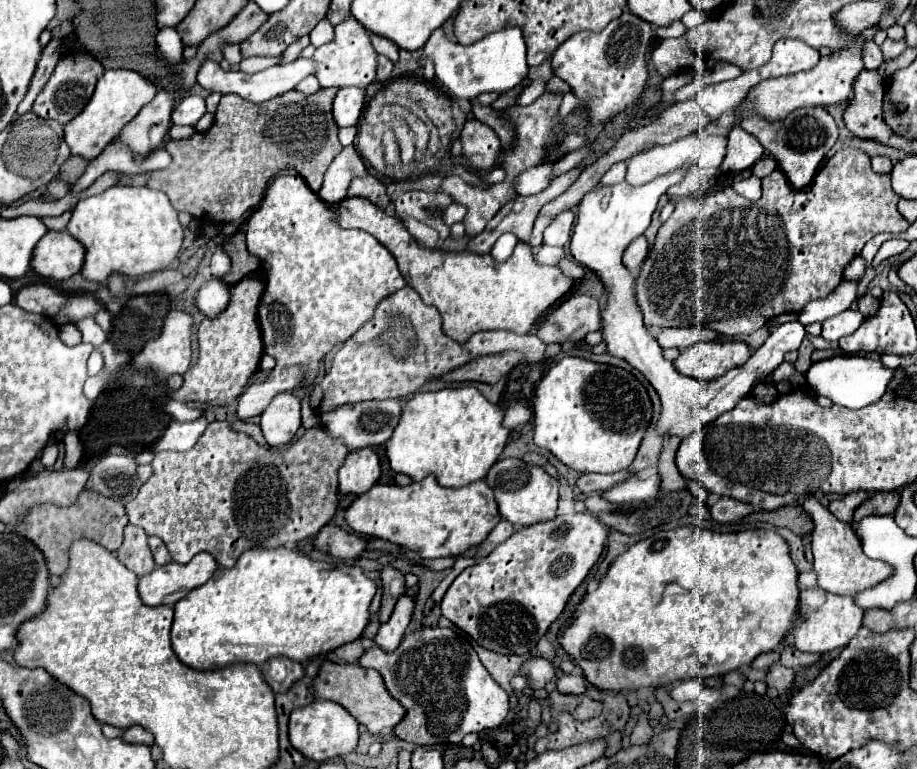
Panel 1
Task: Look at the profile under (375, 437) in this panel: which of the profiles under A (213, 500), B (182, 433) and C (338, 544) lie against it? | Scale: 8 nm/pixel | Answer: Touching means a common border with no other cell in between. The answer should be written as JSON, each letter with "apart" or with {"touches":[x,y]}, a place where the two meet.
{"A":{"touches":[333,438]},"B":"apart","C":"apart"}

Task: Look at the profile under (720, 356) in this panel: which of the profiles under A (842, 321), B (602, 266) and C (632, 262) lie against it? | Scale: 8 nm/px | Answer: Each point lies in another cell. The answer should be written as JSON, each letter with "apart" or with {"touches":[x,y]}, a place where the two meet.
{"A":"apart","B":{"touches":[714,377]},"C":"apart"}

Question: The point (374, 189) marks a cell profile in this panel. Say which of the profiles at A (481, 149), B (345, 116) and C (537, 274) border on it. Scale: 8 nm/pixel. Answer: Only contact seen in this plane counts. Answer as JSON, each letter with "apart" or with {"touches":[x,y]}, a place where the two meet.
{"A":"apart","B":"apart","C":{"touches":[366,199]}}

